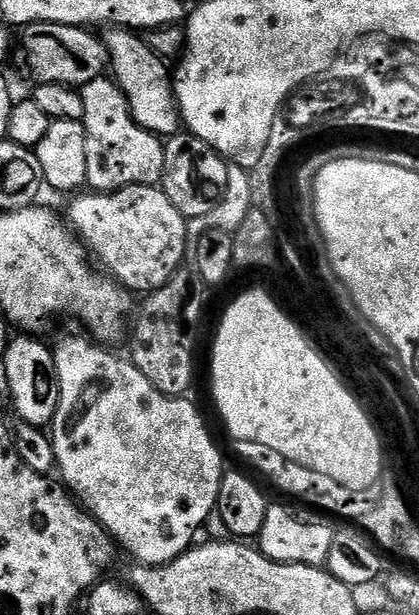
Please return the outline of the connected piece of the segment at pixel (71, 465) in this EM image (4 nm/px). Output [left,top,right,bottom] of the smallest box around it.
[49,332,225,566]

